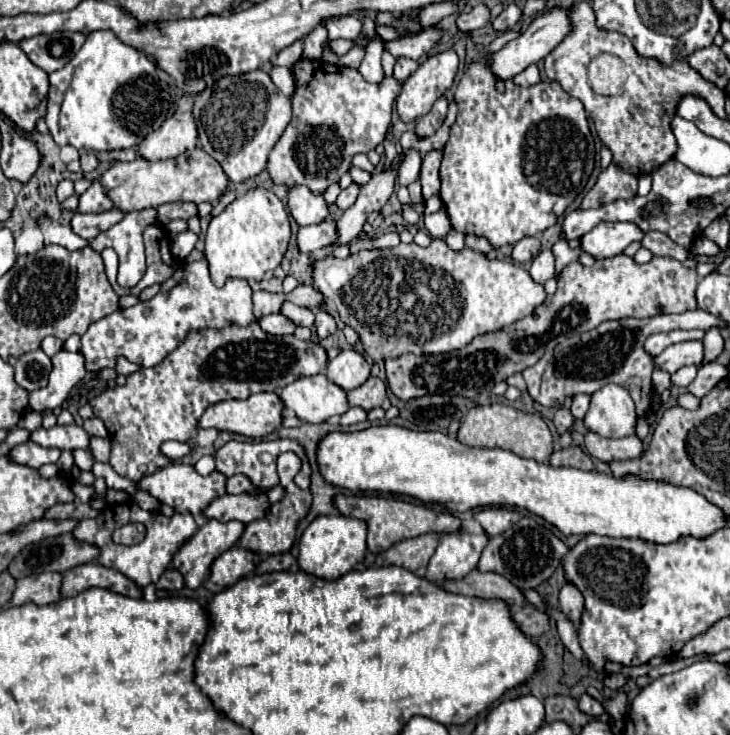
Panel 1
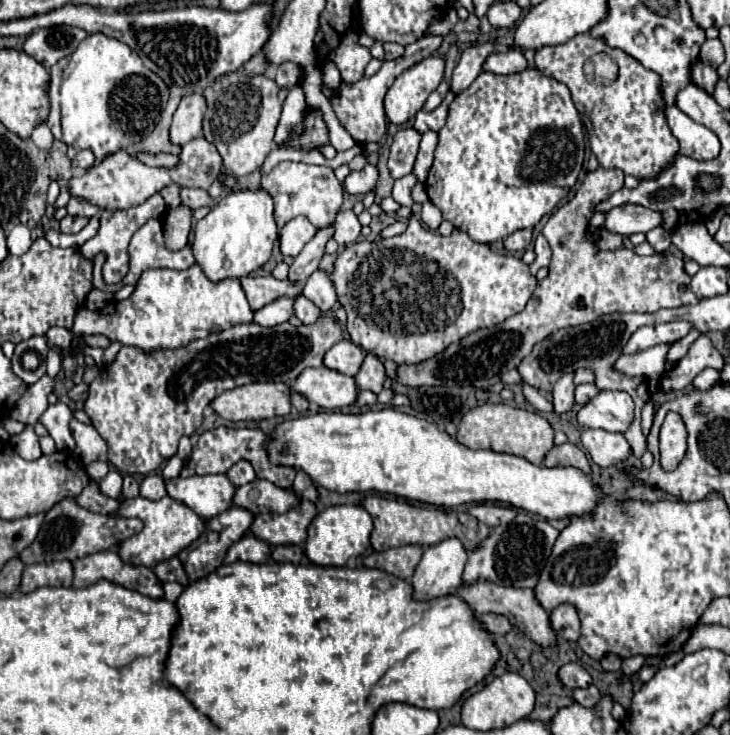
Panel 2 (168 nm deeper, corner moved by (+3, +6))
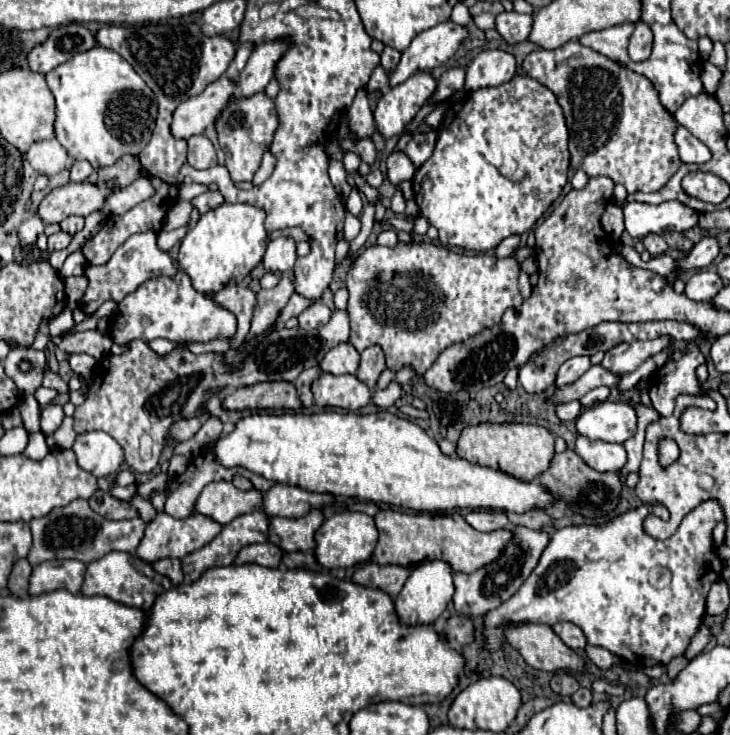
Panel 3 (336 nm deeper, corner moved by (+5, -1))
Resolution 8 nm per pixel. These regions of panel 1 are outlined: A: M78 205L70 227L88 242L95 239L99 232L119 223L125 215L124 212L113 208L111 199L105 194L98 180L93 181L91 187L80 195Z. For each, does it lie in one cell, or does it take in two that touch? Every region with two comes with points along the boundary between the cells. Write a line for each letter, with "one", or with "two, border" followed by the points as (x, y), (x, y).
A: two, border (114, 208), (96, 213), (76, 212)

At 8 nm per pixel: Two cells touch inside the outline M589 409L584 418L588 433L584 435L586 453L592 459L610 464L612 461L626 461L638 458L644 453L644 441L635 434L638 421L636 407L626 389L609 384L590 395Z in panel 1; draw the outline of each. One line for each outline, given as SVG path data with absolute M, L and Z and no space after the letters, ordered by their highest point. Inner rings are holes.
M609 384L590 397L590 406L584 418L584 426L588 431L608 438L636 435L638 416L626 389Z
M588 431L584 435L583 448L592 459L610 464L612 461L626 461L638 458L644 453L643 443L644 441L639 439L637 435L608 438Z

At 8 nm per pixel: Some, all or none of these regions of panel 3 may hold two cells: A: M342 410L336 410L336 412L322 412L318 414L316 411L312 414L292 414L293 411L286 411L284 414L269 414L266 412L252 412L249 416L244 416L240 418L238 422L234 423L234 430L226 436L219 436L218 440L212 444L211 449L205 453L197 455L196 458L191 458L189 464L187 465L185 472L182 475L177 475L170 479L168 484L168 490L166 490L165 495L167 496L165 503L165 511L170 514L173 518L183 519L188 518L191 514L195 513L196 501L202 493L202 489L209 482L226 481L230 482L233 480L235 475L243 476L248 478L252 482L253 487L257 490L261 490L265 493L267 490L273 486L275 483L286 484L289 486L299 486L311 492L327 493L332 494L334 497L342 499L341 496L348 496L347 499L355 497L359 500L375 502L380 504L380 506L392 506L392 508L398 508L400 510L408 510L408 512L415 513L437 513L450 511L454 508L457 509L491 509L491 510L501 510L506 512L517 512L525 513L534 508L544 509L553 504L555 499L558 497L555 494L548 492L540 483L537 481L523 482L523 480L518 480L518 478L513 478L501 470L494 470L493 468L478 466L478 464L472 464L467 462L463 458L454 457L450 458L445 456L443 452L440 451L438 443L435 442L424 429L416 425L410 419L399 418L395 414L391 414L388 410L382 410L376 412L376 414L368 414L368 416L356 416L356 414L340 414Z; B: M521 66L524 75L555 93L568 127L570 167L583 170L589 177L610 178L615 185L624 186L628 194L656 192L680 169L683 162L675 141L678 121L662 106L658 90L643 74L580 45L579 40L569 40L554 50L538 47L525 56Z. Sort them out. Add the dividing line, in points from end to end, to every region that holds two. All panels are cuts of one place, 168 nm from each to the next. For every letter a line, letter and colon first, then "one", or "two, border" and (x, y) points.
A: two, border (211, 450), (212, 456), (221, 465), (226, 467), (240, 466), (258, 473), (274, 483)
B: one

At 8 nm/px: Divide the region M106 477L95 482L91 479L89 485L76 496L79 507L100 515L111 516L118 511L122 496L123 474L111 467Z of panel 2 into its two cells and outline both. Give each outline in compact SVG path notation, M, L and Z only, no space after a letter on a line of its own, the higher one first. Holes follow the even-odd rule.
M111 467L109 473L106 477L97 481L97 485L100 493L106 495L106 497L111 497L111 499L117 499L119 501L123 500L122 496L122 478L123 474Z
M91 479L89 485L76 496L75 502L87 511L111 516L118 511L120 501L100 493L97 482Z

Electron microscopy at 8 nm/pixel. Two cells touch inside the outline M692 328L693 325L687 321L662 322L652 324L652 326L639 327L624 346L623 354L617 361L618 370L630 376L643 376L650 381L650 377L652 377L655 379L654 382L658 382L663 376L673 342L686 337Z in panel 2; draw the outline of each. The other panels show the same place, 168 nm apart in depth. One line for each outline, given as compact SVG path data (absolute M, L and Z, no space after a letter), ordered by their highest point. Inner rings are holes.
M687 321L662 322L639 327L624 346L623 354L645 351L649 347L673 343L686 337L693 325Z
M664 343L649 347L645 351L631 352L622 354L617 361L618 370L630 376L643 376L654 382L661 380L669 351L673 348L673 343Z

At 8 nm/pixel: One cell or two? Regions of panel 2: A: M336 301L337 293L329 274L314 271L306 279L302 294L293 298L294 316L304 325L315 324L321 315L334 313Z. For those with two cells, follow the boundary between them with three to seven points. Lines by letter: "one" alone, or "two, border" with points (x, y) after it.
A: two, border (301, 295), (303, 294), (321, 314)

